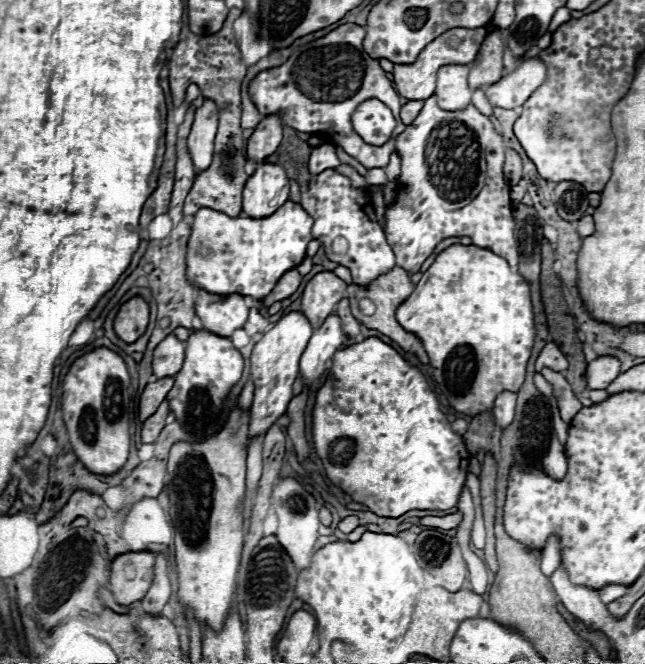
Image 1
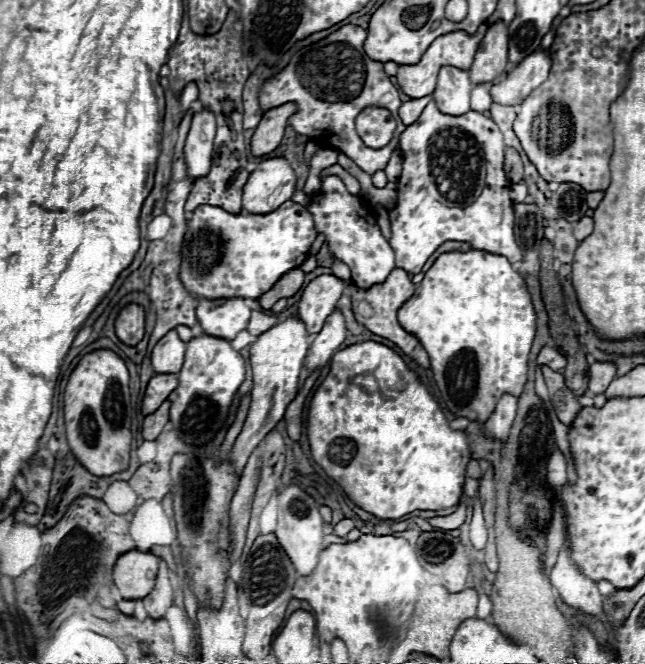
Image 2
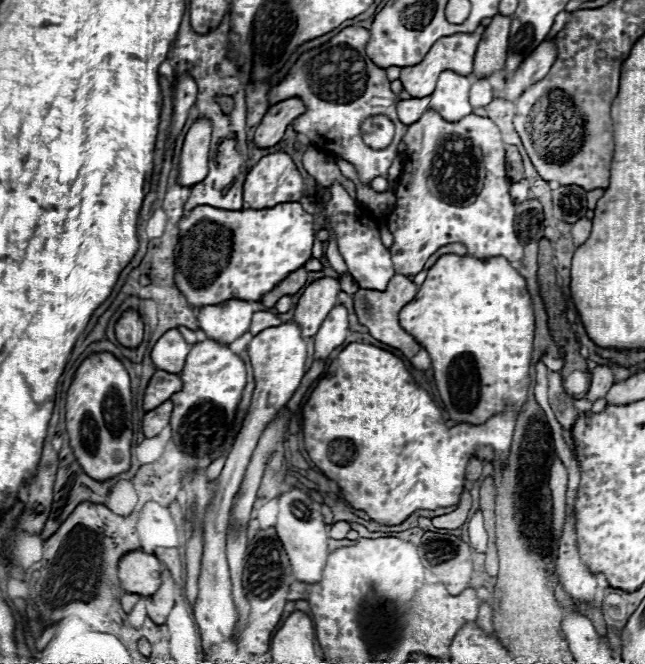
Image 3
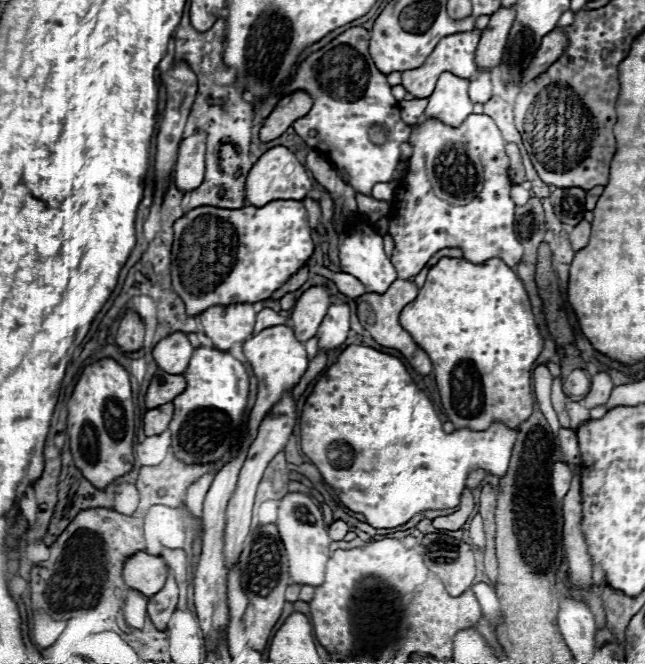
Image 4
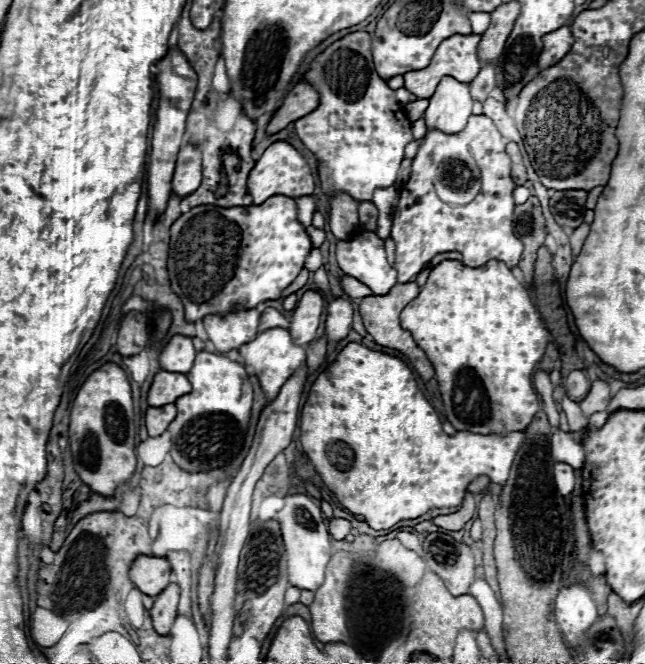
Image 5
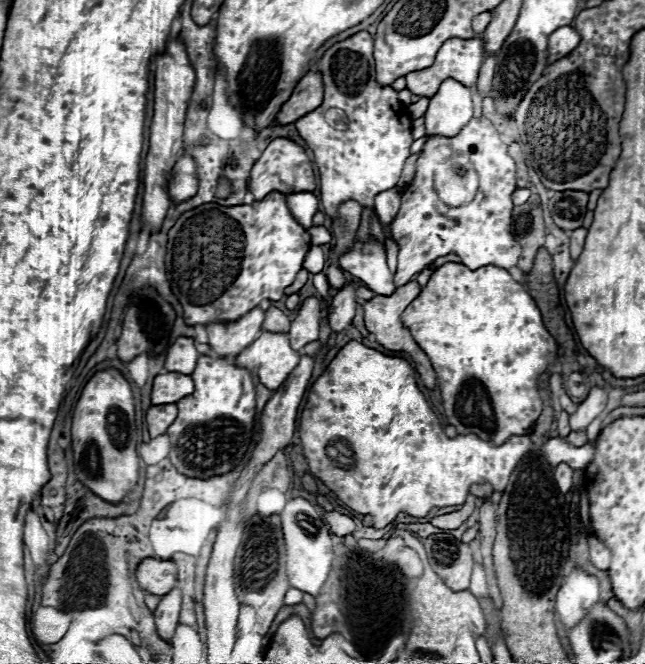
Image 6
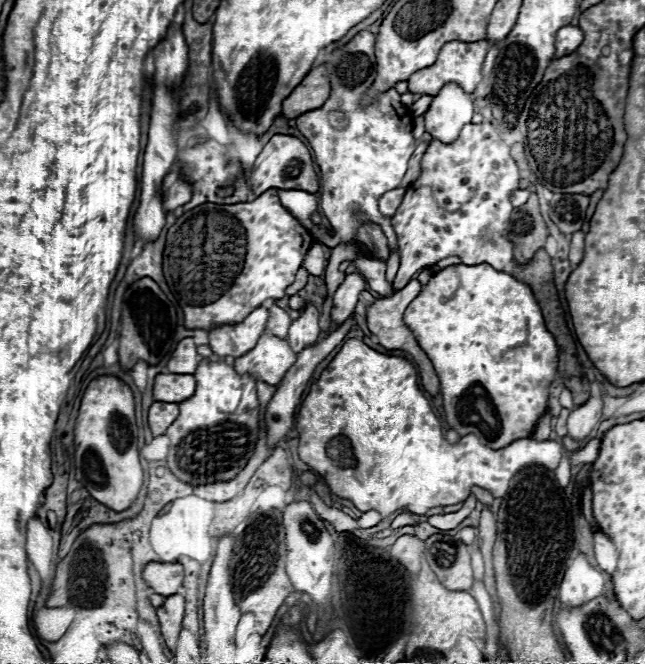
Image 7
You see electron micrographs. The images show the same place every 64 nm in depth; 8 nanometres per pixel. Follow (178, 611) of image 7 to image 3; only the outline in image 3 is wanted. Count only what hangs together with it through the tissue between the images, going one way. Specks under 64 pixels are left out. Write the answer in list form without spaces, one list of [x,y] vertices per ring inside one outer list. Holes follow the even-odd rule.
[[[168,570],[162,572],[162,586],[158,588],[156,594],[152,594],[150,598],[146,598],[146,608],[148,608],[148,616],[156,622],[156,624],[164,624],[168,618],[168,612],[174,608],[174,580],[170,576]]]

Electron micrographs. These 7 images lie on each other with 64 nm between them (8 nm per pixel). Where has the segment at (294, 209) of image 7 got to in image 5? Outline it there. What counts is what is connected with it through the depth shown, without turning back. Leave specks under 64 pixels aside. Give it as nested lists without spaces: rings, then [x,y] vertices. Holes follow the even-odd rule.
[[[300,196],[300,198],[294,198],[294,202],[296,202],[296,210],[298,210],[298,220],[300,220],[304,226],[310,226],[312,214],[314,214],[314,210],[316,210],[314,198],[312,198],[312,196]]]

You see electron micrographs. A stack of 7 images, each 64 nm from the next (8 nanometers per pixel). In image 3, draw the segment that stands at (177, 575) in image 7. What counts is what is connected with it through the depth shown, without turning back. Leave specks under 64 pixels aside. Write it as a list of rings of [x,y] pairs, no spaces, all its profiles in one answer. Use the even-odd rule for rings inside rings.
[[[128,552],[118,564],[118,578],[124,592],[152,596],[160,588],[164,564],[146,552]]]

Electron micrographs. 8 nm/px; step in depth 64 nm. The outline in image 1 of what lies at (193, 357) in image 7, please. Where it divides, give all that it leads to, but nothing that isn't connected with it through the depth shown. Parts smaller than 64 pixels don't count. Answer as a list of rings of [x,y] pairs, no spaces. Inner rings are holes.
[[[168,334],[154,350],[154,376],[164,378],[164,376],[174,376],[180,372],[184,362],[184,342],[180,342],[174,334]]]

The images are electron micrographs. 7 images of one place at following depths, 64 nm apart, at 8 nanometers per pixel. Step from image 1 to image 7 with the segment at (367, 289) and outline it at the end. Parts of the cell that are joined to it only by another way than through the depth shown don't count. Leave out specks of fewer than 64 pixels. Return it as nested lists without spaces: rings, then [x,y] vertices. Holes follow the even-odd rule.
[[[410,280],[406,288],[394,292],[394,294],[388,296],[388,298],[380,298],[380,300],[376,300],[374,304],[370,304],[366,318],[368,318],[368,328],[370,328],[370,332],[378,336],[378,340],[380,340],[380,344],[382,344],[384,348],[388,348],[388,350],[404,350],[406,354],[412,356],[412,360],[416,362],[416,366],[418,366],[418,370],[420,370],[420,380],[422,380],[424,390],[426,390],[428,394],[436,396],[436,394],[440,392],[440,382],[438,382],[438,376],[436,376],[436,372],[434,372],[434,368],[432,368],[432,362],[430,362],[428,356],[424,354],[424,350],[418,346],[414,334],[412,334],[412,332],[404,326],[404,322],[402,322],[404,310],[406,310],[408,304],[420,294],[420,290],[422,290],[422,284],[420,284],[418,280]]]

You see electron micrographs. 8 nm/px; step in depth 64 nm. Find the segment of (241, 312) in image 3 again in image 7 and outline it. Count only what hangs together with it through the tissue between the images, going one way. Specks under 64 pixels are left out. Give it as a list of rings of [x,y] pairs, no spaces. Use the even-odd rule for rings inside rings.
[[[256,308],[244,322],[234,324],[234,326],[220,326],[210,332],[210,348],[216,356],[232,356],[240,358],[244,352],[250,352],[256,346],[256,340],[266,330],[268,322],[268,310],[266,308]]]

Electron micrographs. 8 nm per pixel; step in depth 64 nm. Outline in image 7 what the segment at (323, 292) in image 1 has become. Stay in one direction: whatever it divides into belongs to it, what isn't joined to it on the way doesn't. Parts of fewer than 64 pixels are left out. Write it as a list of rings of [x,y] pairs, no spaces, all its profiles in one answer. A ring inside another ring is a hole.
[[[306,304],[306,308],[302,310],[300,318],[296,318],[290,324],[288,330],[288,344],[290,348],[300,354],[306,346],[314,344],[320,336],[320,326],[318,326],[318,310],[310,304]]]

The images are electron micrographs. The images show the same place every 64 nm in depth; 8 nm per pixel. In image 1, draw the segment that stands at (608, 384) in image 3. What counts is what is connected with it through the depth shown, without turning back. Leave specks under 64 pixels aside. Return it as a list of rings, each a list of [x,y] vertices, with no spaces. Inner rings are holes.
[[[602,356],[588,362],[586,382],[590,390],[606,390],[608,384],[620,374],[620,362],[612,356]]]

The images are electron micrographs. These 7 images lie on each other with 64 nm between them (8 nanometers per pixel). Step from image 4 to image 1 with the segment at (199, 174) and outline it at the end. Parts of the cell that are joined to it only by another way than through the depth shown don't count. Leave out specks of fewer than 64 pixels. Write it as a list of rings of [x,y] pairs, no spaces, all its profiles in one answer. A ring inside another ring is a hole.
[[[204,100],[204,104],[196,110],[194,124],[188,136],[188,152],[196,172],[202,172],[212,162],[216,126],[218,126],[218,108],[212,100]]]

